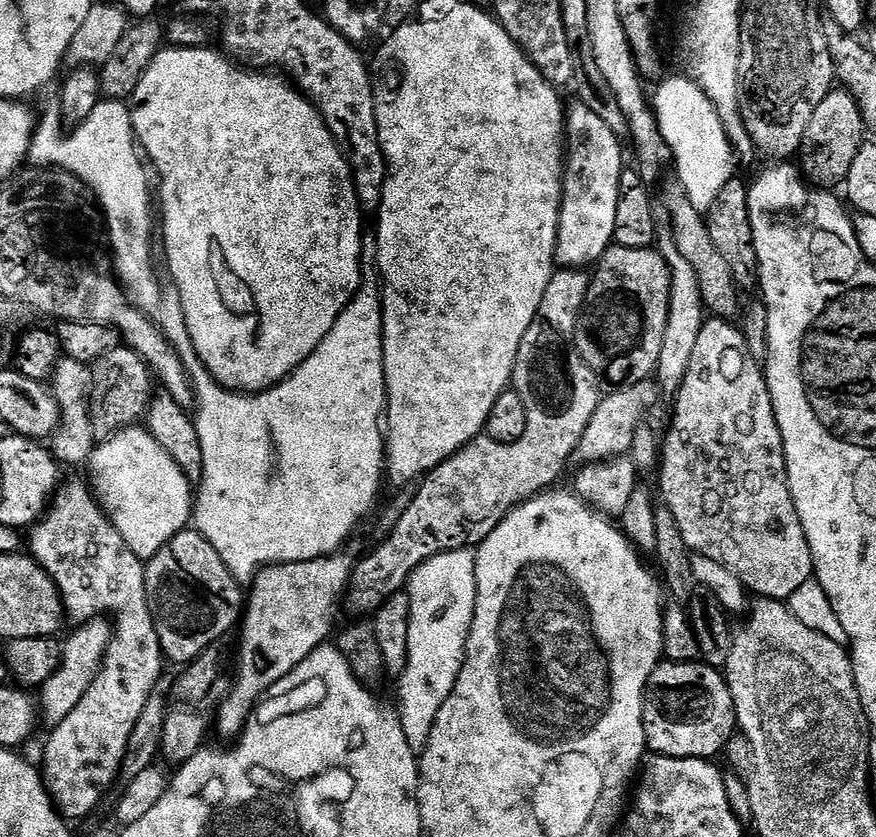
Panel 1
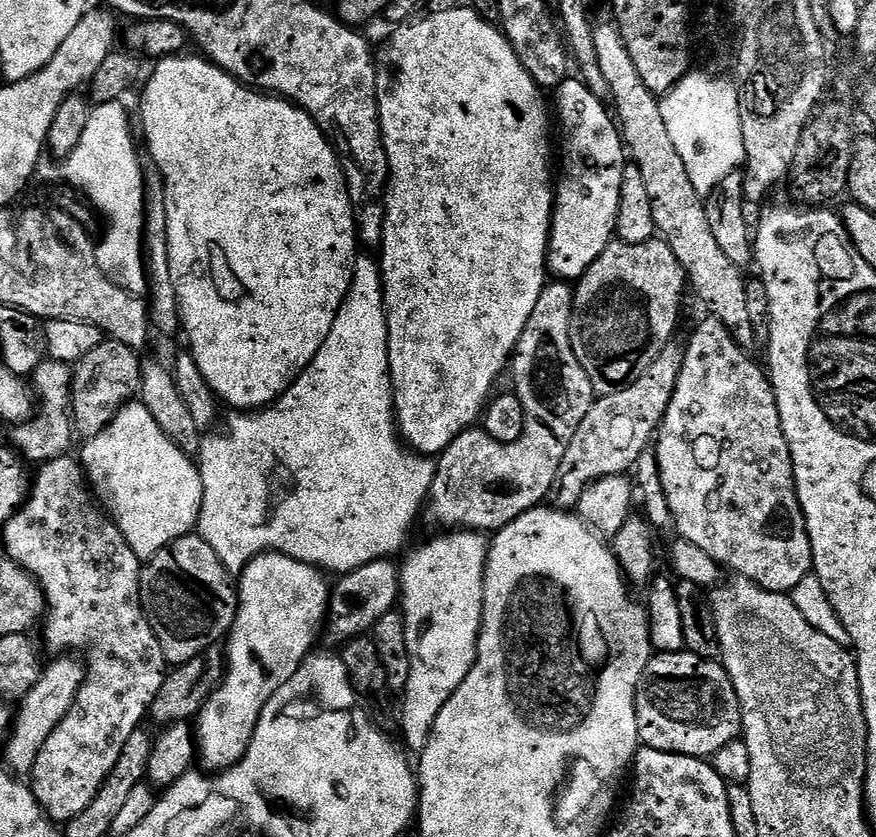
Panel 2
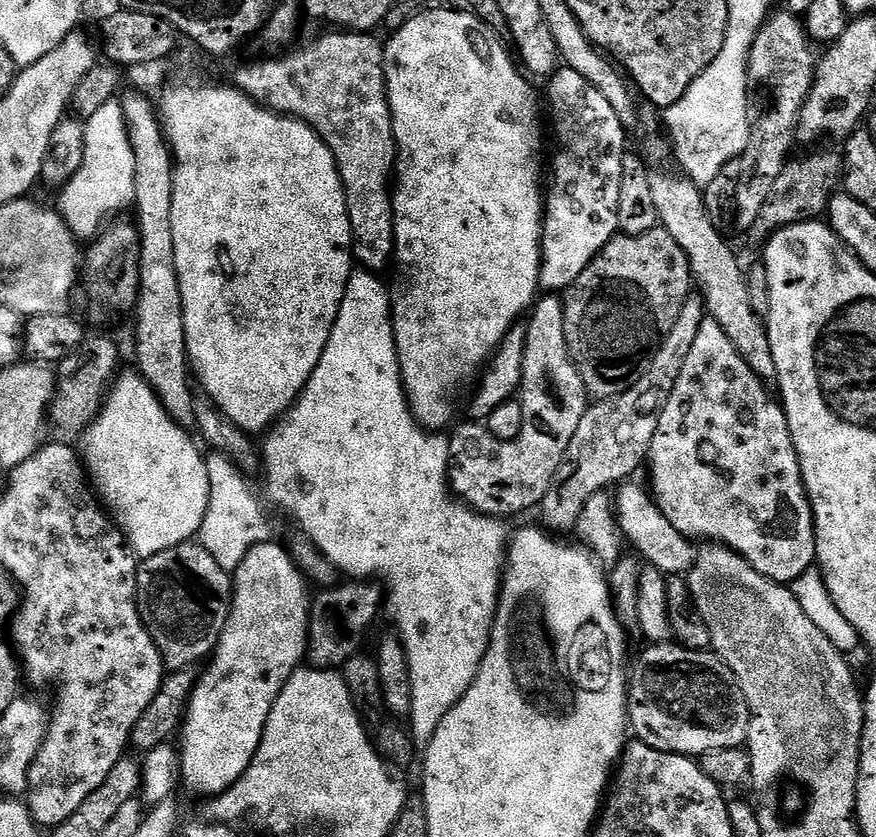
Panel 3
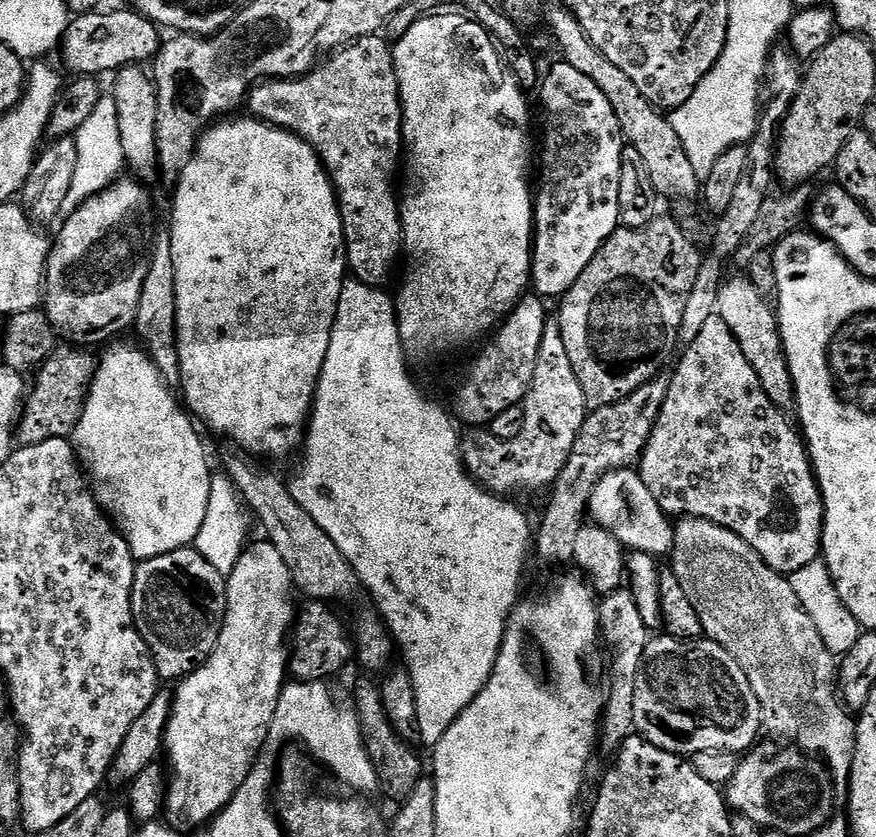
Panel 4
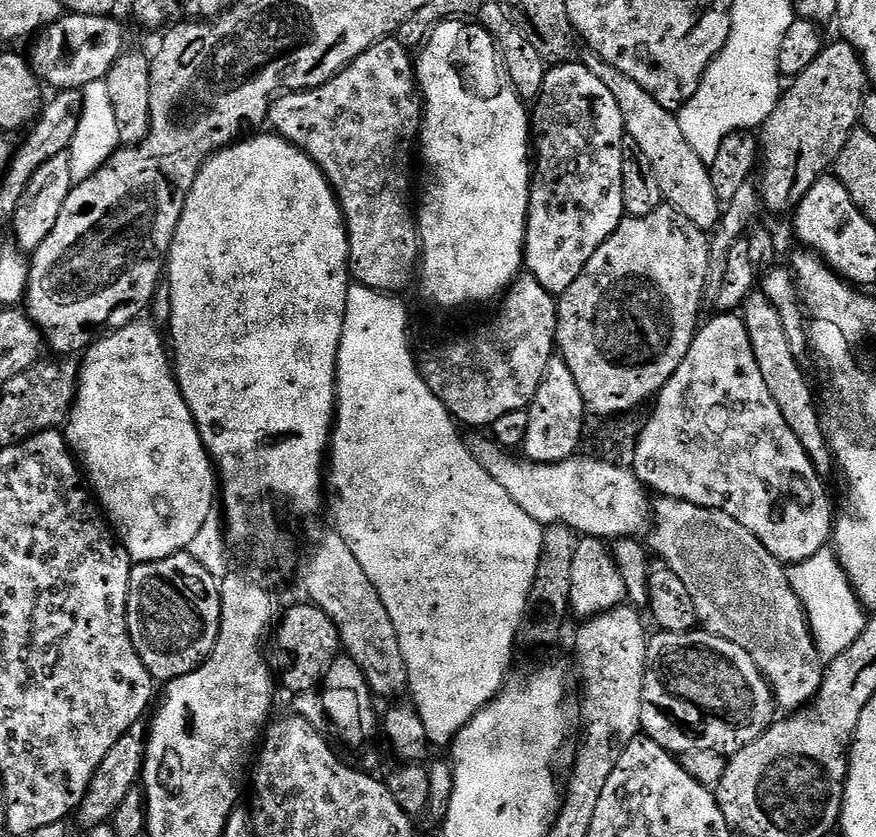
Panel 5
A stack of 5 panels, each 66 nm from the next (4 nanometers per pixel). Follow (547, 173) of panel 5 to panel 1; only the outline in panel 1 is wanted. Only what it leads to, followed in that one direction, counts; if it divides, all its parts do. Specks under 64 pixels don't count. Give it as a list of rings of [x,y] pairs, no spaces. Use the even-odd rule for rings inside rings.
[[[579,102],[569,103],[564,117],[566,133],[566,159],[564,161],[564,193],[560,199],[560,225],[556,235],[555,263],[560,268],[587,269],[595,265],[604,251],[614,244],[614,217],[618,211],[618,186],[624,173],[624,152],[613,132],[600,121],[590,106]]]

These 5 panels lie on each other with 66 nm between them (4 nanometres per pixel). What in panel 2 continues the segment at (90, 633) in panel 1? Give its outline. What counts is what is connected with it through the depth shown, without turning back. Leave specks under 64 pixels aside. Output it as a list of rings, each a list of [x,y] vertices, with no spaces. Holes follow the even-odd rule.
[[[62,654],[53,660],[56,661],[53,664],[51,661],[45,667],[38,686],[34,686],[34,690],[30,690],[30,694],[26,694],[26,698],[19,701],[14,712],[12,731],[8,733],[7,741],[3,745],[3,763],[20,778],[27,777],[27,772],[29,775],[35,769],[38,754],[42,754],[42,746],[46,746],[50,734],[54,734],[62,718],[66,718],[66,714],[74,706],[78,690],[84,685],[86,664],[83,659],[72,654]]]

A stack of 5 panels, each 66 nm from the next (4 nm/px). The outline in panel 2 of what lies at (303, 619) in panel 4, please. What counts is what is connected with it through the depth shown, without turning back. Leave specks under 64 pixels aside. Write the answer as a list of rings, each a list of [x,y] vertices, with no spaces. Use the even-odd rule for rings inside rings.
[[[392,558],[375,560],[366,566],[362,566],[353,572],[345,572],[339,577],[337,584],[333,583],[328,598],[328,614],[326,617],[326,636],[328,640],[337,646],[343,646],[349,640],[355,640],[357,636],[369,635],[372,627],[378,622],[378,618],[390,614],[397,607],[400,599],[400,568],[397,561]]]

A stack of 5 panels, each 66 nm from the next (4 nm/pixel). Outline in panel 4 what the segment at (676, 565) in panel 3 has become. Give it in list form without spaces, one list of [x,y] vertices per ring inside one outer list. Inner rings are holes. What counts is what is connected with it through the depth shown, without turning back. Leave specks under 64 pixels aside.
[[[635,467],[619,468],[617,472],[606,474],[598,481],[588,500],[588,509],[591,519],[605,528],[618,542],[632,552],[645,552],[657,558],[664,558],[672,551],[672,538],[674,535],[674,524],[671,519],[660,509],[658,502],[654,502],[654,494],[650,494],[646,482],[642,482],[639,471]]]

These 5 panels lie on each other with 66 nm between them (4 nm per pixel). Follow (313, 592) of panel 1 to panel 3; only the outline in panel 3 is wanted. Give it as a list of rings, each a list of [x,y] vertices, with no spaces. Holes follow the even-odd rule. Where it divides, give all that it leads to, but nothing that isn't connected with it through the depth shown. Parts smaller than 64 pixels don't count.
[[[272,543],[255,544],[236,567],[232,576],[232,609],[224,633],[216,643],[216,651],[207,665],[209,668],[197,679],[192,697],[188,700],[188,711],[184,713],[184,723],[178,733],[183,787],[188,787],[194,795],[203,798],[221,796],[227,788],[234,786],[234,782],[238,782],[238,778],[242,778],[262,742],[266,718],[270,718],[270,710],[274,710],[278,694],[296,669],[301,667],[306,656],[310,584],[297,568],[289,549]]]

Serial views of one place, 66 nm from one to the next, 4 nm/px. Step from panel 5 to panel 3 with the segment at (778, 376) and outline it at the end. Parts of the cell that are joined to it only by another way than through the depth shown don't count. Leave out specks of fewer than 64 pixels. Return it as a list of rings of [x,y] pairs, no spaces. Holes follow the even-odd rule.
[[[656,170],[652,172],[650,178],[654,206],[658,206],[659,227],[665,228],[674,238],[674,242],[682,246],[690,262],[695,287],[704,297],[707,315],[716,320],[718,326],[722,326],[722,330],[726,330],[726,338],[734,342],[738,354],[742,354],[746,366],[754,370],[759,380],[775,381],[774,350],[770,350],[770,338],[765,321],[750,304],[745,265],[740,265],[739,258],[724,241],[725,233],[716,228],[714,222],[710,222],[710,214],[706,214],[706,202],[701,185],[695,184],[679,171],[676,172]]]

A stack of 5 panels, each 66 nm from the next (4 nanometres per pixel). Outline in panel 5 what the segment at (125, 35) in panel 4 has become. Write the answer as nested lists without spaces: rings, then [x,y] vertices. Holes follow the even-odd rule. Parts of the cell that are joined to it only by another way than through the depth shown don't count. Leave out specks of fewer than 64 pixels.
[[[62,14],[31,41],[30,63],[36,75],[52,90],[61,88],[84,89],[88,84],[101,83],[107,77],[114,62],[126,50],[124,28],[115,15],[87,16],[86,14]]]

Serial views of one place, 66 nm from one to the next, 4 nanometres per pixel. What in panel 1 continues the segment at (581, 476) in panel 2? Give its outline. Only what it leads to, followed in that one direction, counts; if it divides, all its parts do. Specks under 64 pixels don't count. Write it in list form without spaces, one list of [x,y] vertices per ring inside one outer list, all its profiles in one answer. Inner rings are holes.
[[[649,378],[638,382],[629,388],[612,390],[601,399],[599,406],[594,410],[594,418],[590,418],[590,426],[586,426],[586,434],[582,434],[582,438],[576,447],[574,457],[577,465],[597,464],[599,460],[610,460],[618,456],[628,454],[631,450],[631,443],[634,442],[635,431],[638,430],[640,424],[645,423],[646,416],[644,412],[648,412],[662,397],[662,389],[655,379]]]

